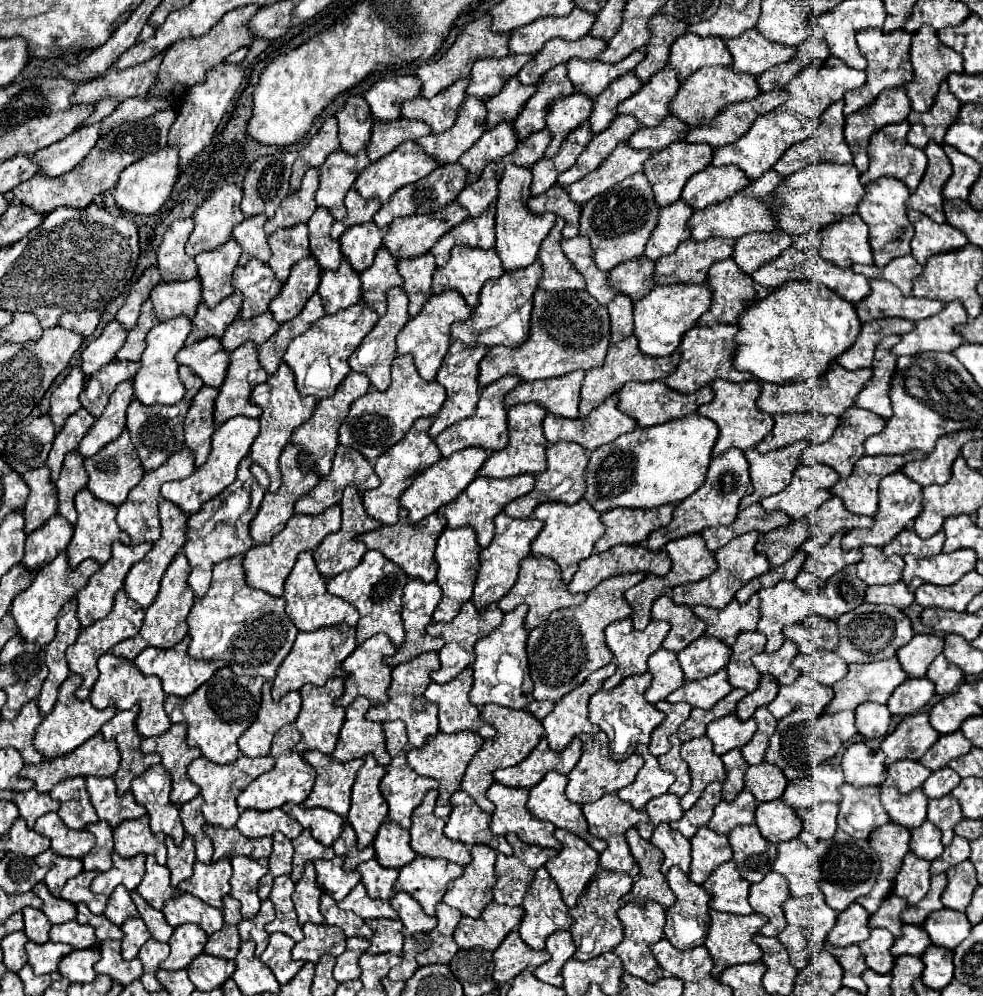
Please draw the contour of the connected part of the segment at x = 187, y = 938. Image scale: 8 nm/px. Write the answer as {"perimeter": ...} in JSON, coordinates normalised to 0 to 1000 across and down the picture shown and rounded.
{"perimeter":[[[187,928],[177,932],[177,938],[173,942],[173,960],[165,966],[167,974],[187,974],[199,960],[208,956],[212,940],[197,928]]]}

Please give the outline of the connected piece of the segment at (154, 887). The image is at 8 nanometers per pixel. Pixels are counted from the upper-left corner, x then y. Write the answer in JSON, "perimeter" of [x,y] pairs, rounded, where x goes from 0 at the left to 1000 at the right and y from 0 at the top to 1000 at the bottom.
{"perimeter":[[[149,859],[146,884],[138,894],[159,914],[167,914],[167,910],[179,902],[179,894],[173,890],[173,876],[163,869],[157,859]]]}

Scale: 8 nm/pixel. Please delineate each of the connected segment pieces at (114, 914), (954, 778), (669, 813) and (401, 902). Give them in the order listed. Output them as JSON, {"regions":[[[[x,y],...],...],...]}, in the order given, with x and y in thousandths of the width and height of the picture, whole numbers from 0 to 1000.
{"regions":[[[[120,890],[112,898],[112,904],[110,904],[110,910],[108,910],[106,920],[110,924],[114,924],[118,930],[124,930],[128,922],[140,920],[140,914],[138,914],[138,910],[136,910],[136,906],[132,902],[132,896],[126,890]]],[[[962,769],[962,771],[956,771],[946,777],[942,787],[938,789],[938,795],[944,801],[958,801],[958,799],[966,797],[975,787],[977,787],[977,779],[968,771]]],[[[682,795],[673,797],[673,799],[667,799],[665,803],[661,803],[655,809],[655,813],[659,815],[661,823],[659,823],[659,827],[649,827],[647,829],[647,833],[651,835],[651,839],[655,843],[661,843],[661,839],[663,839],[663,835],[665,835],[665,831],[669,827],[692,823],[694,817],[696,817],[696,813],[692,811],[692,801],[686,799],[686,797],[682,797]]],[[[413,896],[403,898],[401,906],[397,906],[399,912],[405,916],[409,928],[411,928],[411,940],[423,940],[423,938],[435,938],[444,932],[444,922],[435,920],[429,910]]]]}

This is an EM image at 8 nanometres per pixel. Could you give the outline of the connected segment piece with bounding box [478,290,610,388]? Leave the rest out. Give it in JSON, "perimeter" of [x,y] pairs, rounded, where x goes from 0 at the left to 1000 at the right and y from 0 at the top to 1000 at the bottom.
{"perimeter":[[[594,291],[584,293],[551,293],[543,295],[539,339],[527,349],[496,349],[488,363],[486,388],[492,390],[498,384],[523,376],[533,384],[568,380],[584,371],[608,369],[614,363],[621,345],[621,319]]]}

